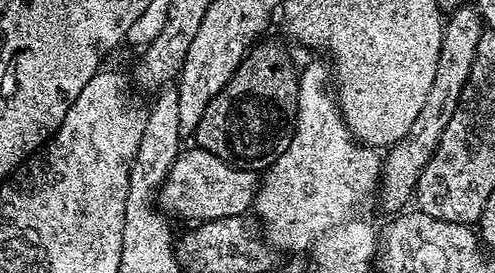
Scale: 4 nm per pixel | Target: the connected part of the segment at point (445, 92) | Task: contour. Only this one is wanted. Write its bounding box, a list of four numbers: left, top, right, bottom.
[378,50,476,214]

